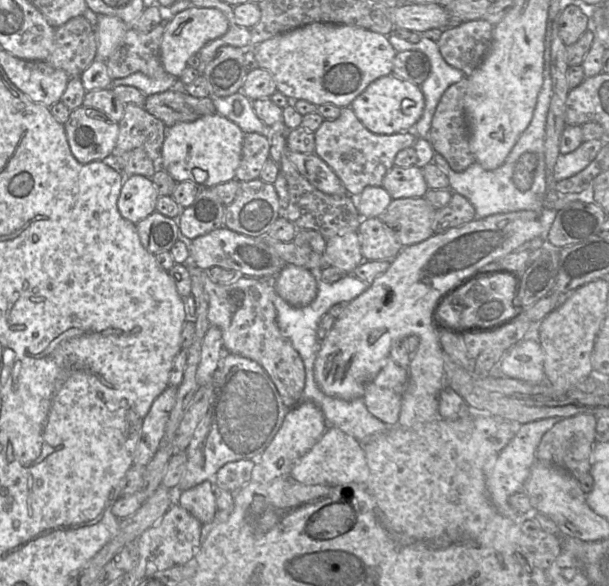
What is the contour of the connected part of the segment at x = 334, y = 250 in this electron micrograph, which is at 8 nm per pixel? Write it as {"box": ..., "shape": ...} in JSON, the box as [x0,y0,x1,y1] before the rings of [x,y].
{"box":[323,231,364,274],"shape":[[[357,231],[336,235],[327,240],[323,252],[327,266],[334,266],[344,274],[353,273],[364,260]]]}

